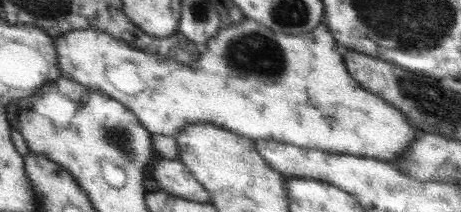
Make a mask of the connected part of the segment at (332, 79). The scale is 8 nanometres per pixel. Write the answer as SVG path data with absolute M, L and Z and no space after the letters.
M253 19L221 26L214 37L208 38L200 57L190 63L147 54L97 29L69 31L54 37L53 42L63 78L117 99L132 110L152 134L174 138L188 124L210 122L251 140L272 139L299 148L371 157L389 163L395 162L421 134L397 107L365 90L349 74L343 48L336 43L325 23L300 35L275 32Z

